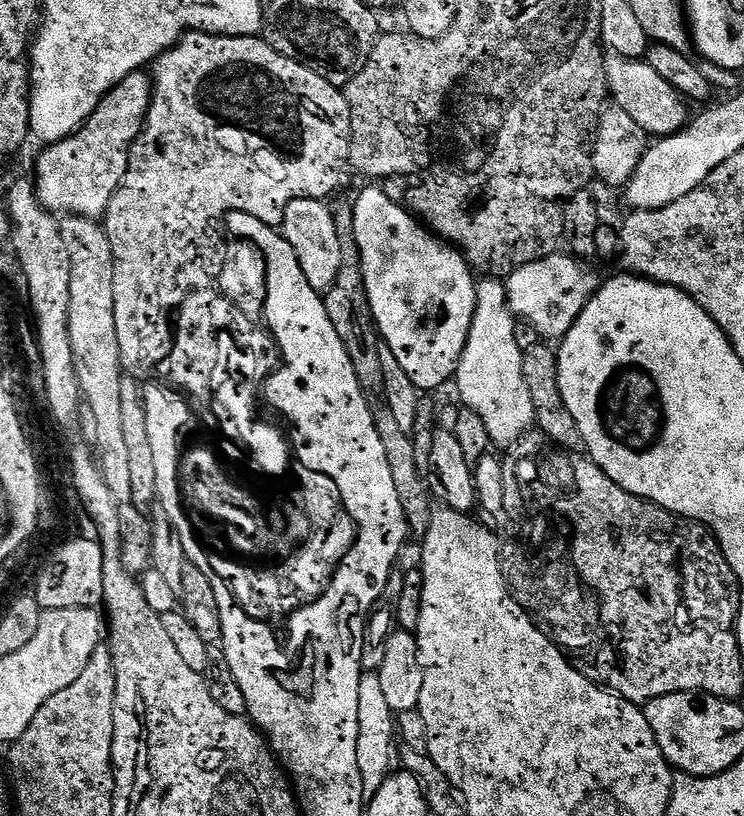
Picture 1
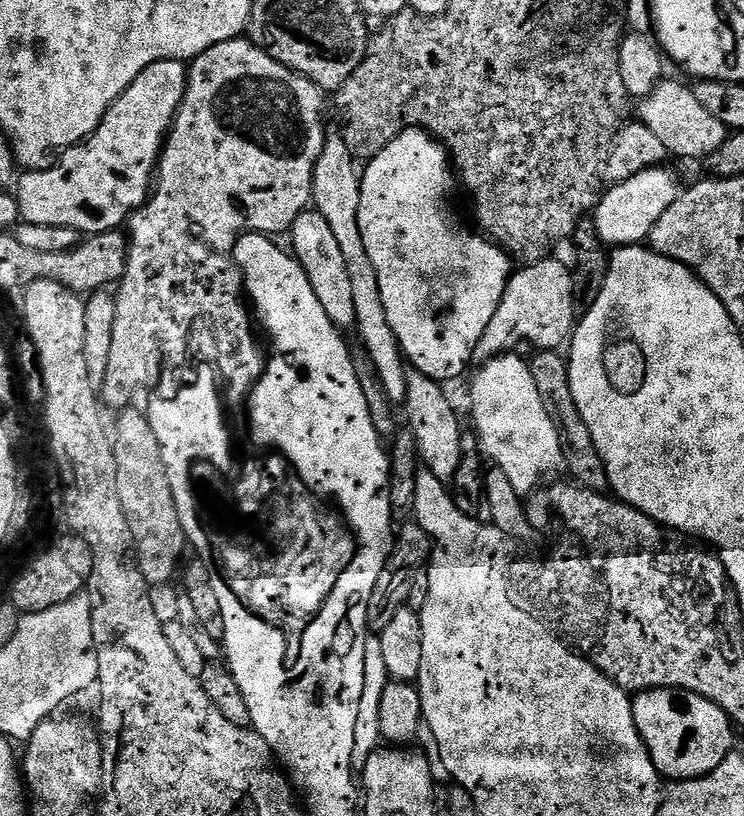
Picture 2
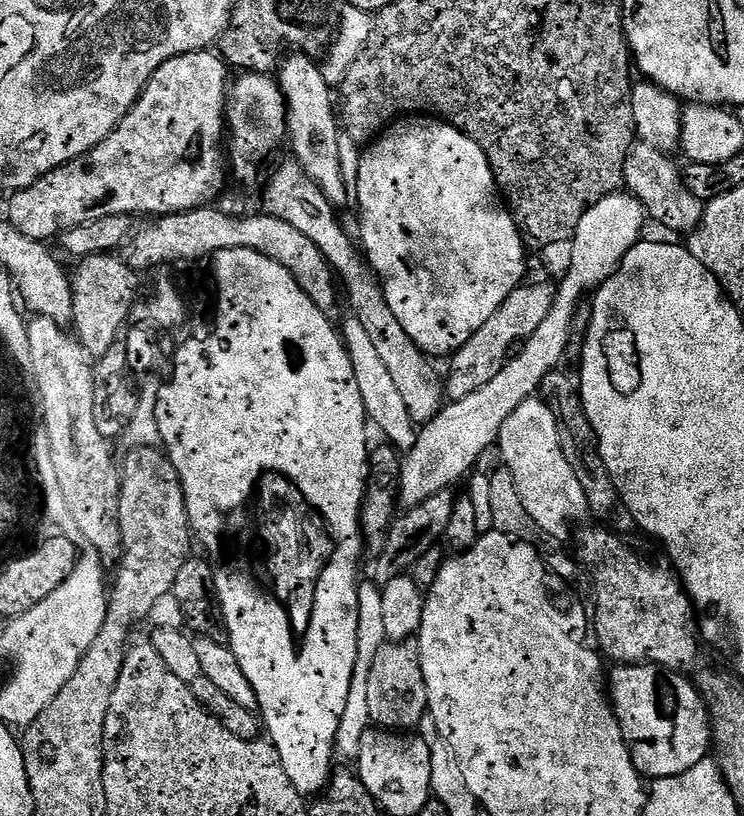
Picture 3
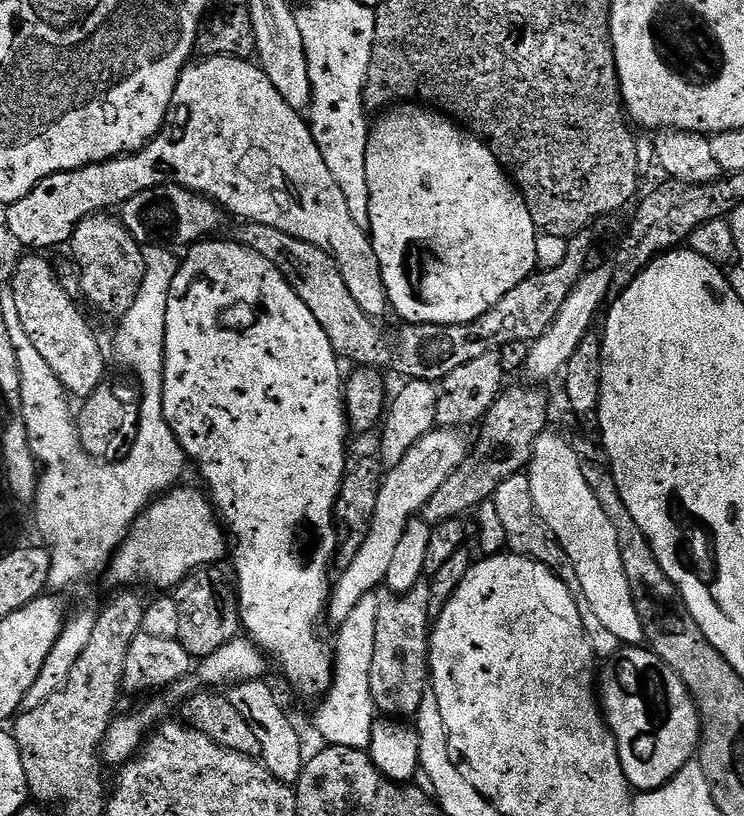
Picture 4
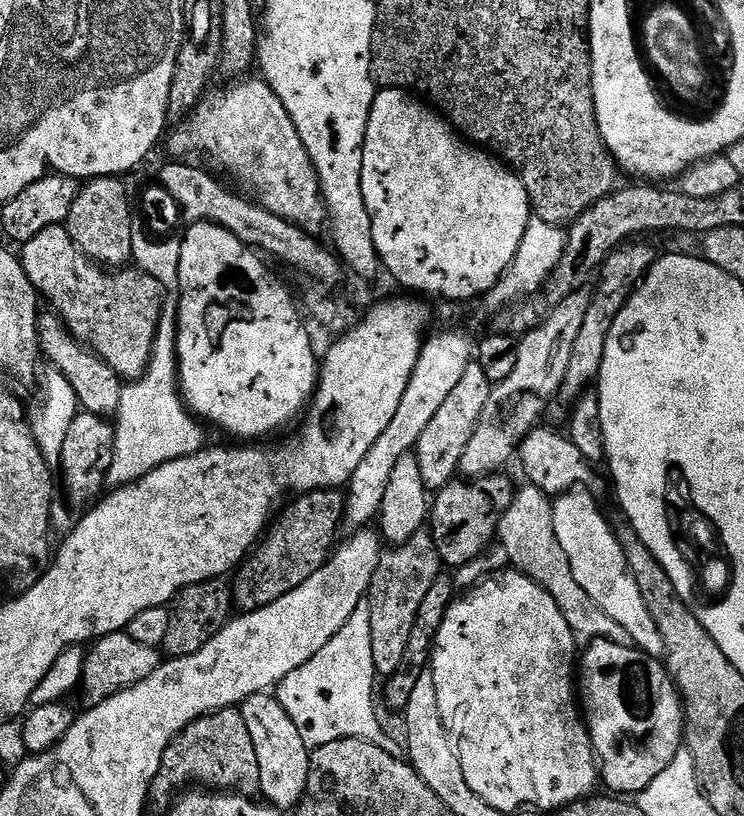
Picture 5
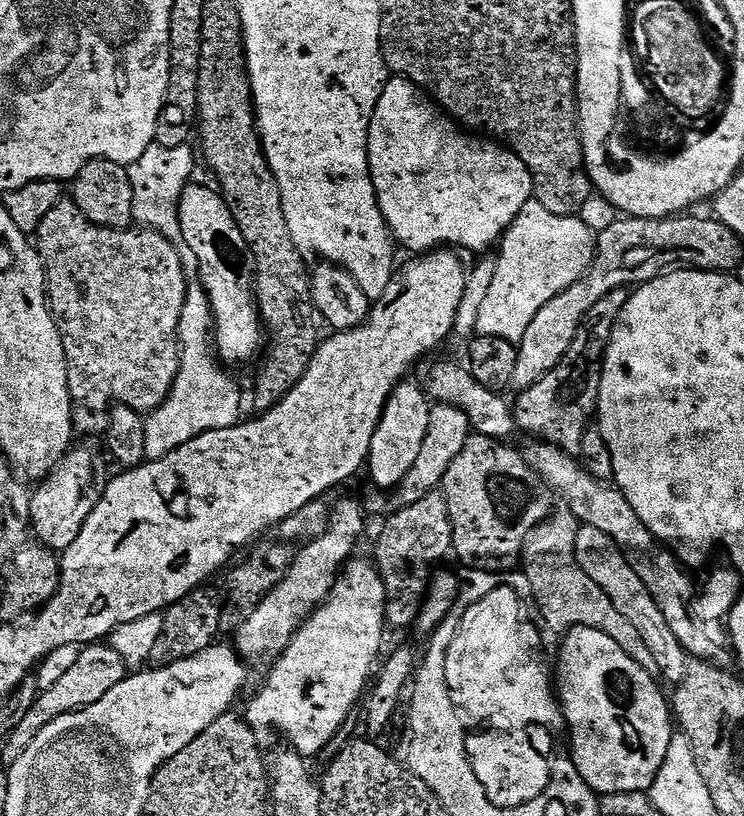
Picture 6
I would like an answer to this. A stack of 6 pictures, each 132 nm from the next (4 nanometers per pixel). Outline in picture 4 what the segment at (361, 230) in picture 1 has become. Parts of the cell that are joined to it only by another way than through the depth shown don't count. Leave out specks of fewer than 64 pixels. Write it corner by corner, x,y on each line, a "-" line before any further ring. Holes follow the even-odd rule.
404,102
399,106
392,106
383,113
380,121
371,125
366,142
366,164
362,173
364,188
368,191
368,224
367,231
374,246
374,254
382,258
386,283
388,285
388,303
401,317
404,322
415,322
417,324
465,324
474,322
506,290
514,290
518,282
529,275
528,263
534,260
538,229
528,213
524,199
519,194
515,184
512,183
507,172
500,167
500,163
490,154
483,140
476,139
470,132
465,132
459,124
448,119
447,116
416,102

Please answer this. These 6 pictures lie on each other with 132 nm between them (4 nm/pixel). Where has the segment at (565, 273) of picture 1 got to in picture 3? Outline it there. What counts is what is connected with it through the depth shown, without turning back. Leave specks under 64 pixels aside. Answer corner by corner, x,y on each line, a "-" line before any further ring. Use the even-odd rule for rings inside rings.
525,282
519,288
515,288
506,298
506,302
502,302
500,309
492,315
490,322
486,322
486,326
482,326
482,330
475,332
470,338
470,342
466,342
461,348
456,349
451,357
451,360
453,359
452,373
447,373
446,376
446,396
449,401
461,400
478,390
482,390
482,386
486,386
486,382
491,382
508,363
509,347
518,339
528,340
542,326
542,322
546,322
546,316
550,314
552,303
556,298
556,288
551,283
548,284

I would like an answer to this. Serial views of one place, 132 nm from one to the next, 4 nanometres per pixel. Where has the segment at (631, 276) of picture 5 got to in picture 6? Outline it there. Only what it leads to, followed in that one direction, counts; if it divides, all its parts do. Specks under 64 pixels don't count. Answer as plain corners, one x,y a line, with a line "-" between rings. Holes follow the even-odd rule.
616,288
584,320
582,334
570,346
562,362
534,386
523,389
514,400
517,429
529,432
537,441
553,444
565,450
579,449
580,443
593,423
600,403
600,376
604,373
604,353
612,340
612,331
626,306
628,288

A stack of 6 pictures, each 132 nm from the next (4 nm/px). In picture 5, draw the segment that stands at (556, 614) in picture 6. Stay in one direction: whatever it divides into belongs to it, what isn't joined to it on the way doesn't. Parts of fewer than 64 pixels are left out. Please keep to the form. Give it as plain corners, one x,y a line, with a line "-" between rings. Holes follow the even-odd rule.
524,486
524,489
517,491
512,498
512,504
506,510
506,514
500,520
498,529
499,539
506,548
507,563
517,572
529,576
538,586
542,586
558,602
558,610
566,618
566,622
572,627
577,637
595,638
597,640
613,640
627,648
633,647
630,634
610,618
596,605
578,586
574,578
574,570
570,570
570,562
566,558
566,550
558,542
558,534
554,532
554,518
552,517
553,501
540,488

